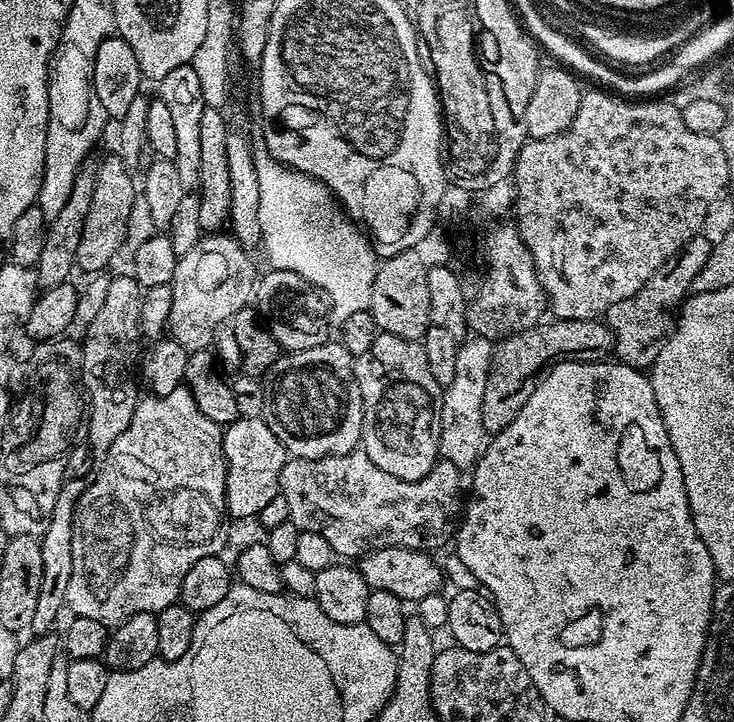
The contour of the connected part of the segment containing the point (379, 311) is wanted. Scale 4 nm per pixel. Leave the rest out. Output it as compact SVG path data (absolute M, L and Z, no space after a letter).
M420 250L391 254L388 261L381 263L376 270L374 290L370 294L371 314L377 329L386 334L394 334L398 338L406 338L417 342L423 341L428 325L432 323L430 314L430 293L426 274L429 261L424 261Z

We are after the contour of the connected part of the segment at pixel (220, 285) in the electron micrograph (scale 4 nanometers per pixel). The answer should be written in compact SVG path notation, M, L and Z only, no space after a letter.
M204 234L192 249L186 250L176 262L174 278L172 279L172 293L174 300L170 305L170 318L168 319L167 335L178 346L182 346L188 353L197 352L203 348L213 347L216 332L225 327L238 310L249 307L254 296L254 285L258 279L256 264L252 261L253 253L243 248L236 237L231 234Z

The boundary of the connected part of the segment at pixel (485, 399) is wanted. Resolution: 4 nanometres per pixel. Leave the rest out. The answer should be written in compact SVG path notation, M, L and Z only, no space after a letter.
M549 319L515 332L499 341L492 349L490 370L482 390L482 426L485 433L506 430L526 406L538 377L563 357L565 360L599 361L613 351L613 335L603 319L558 320Z

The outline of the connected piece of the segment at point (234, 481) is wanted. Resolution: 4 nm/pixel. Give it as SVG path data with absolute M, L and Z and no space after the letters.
M246 417L235 420L223 429L224 461L228 467L226 482L227 515L232 518L259 516L260 511L280 491L280 475L284 469L286 453L282 442L266 426L261 417Z

